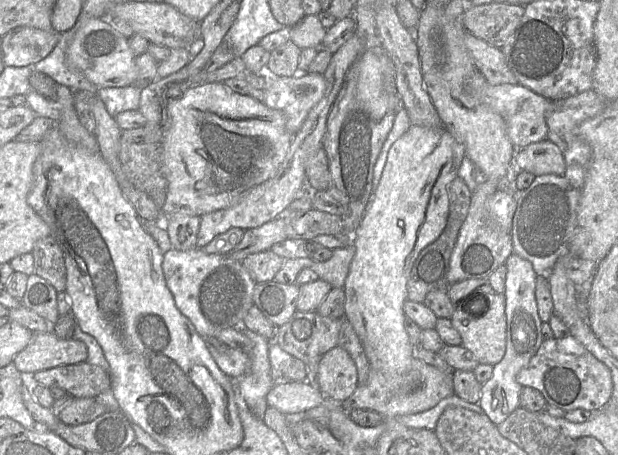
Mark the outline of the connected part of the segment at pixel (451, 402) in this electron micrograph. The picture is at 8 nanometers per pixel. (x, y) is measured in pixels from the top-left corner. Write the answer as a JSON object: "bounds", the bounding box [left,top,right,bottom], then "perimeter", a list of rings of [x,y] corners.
{"bounds":[397,394,484,431],"perimeter":[[[453,394],[442,399],[437,405],[429,410],[415,414],[403,415],[397,417],[397,419],[401,424],[408,428],[419,428],[434,431],[439,417],[449,406],[462,407],[477,413],[484,413],[482,408],[479,406],[479,403],[474,404],[467,402]]]}

